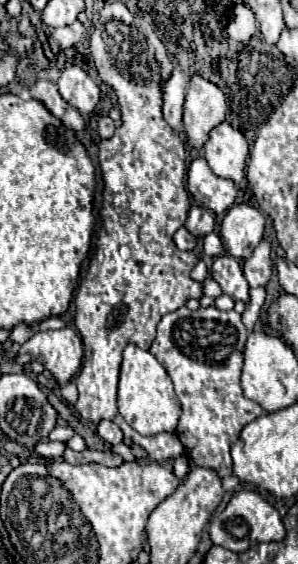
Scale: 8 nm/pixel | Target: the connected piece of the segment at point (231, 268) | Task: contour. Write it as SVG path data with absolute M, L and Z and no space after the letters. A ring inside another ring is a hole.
M220 255L214 259L212 267L210 267L210 277L222 287L222 293L232 297L234 301L240 299L244 303L250 301L250 293L248 293L248 283L242 275L242 267L240 263L230 257L230 255Z

